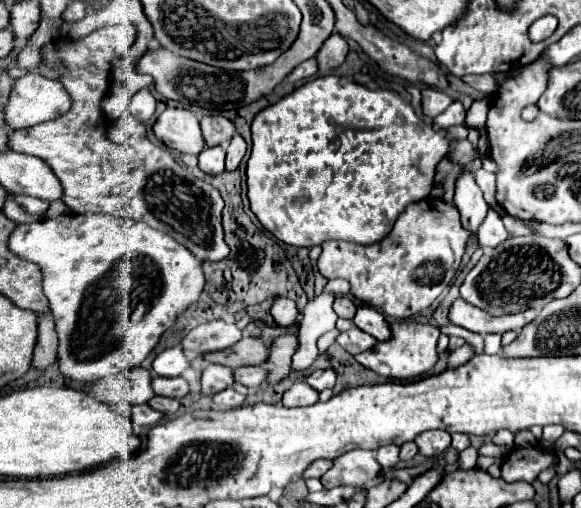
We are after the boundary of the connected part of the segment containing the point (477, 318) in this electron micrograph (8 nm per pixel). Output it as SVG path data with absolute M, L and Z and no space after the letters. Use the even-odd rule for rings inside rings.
M457 299L453 305L451 305L451 311L449 311L449 321L453 325L459 325L459 327L465 327L473 333L479 333L479 335L487 335L487 333L505 333L505 331L521 331L529 321L533 321L537 313L531 309L531 311L523 311L523 313L515 313L515 315L489 315L487 311L481 311L479 307L473 307L469 305L467 301L463 299Z

